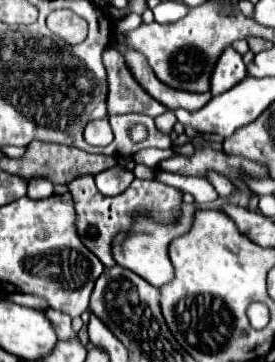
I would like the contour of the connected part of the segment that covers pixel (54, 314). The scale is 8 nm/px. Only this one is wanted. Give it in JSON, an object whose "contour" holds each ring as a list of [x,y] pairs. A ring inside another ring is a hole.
{"contour":[[[48,309],[46,315],[52,321],[52,325],[54,325],[56,333],[58,333],[58,339],[64,339],[66,341],[66,339],[78,337],[78,333],[72,329],[72,323],[70,323],[70,317],[68,315],[64,315],[64,313],[56,311],[56,309]]]}

